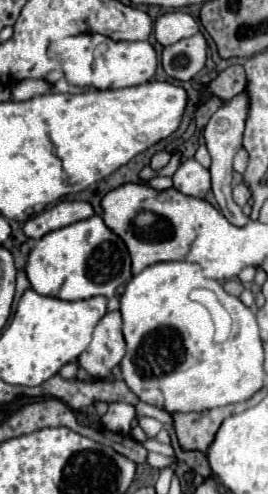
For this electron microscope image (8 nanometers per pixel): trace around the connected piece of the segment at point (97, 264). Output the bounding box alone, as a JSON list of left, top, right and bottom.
[27,215,131,301]

